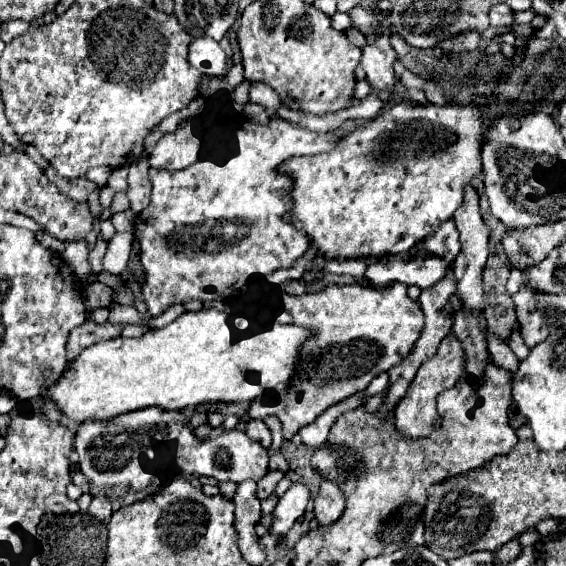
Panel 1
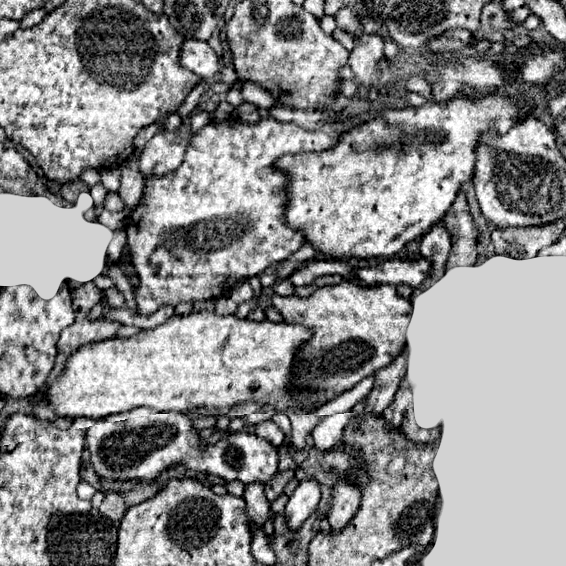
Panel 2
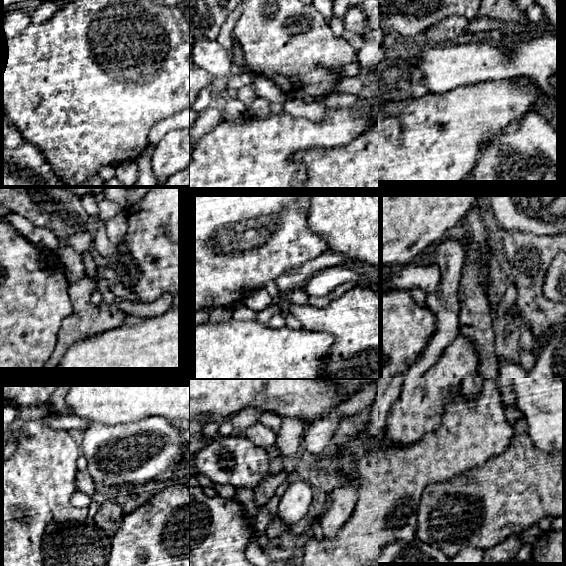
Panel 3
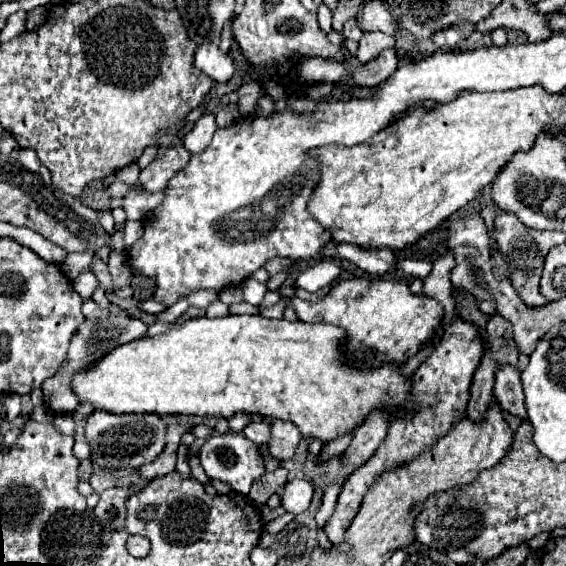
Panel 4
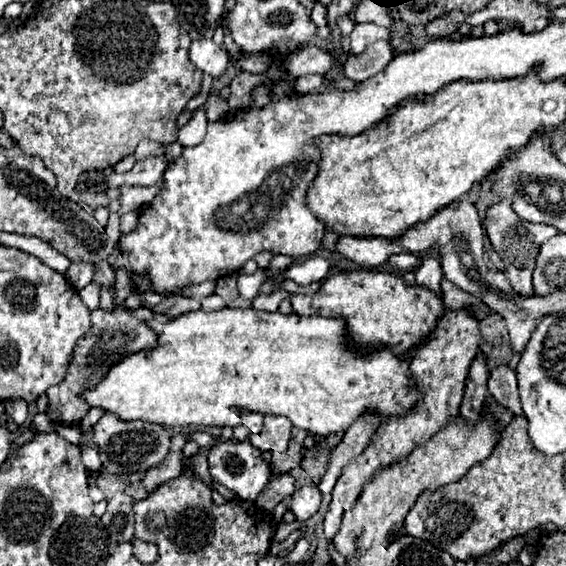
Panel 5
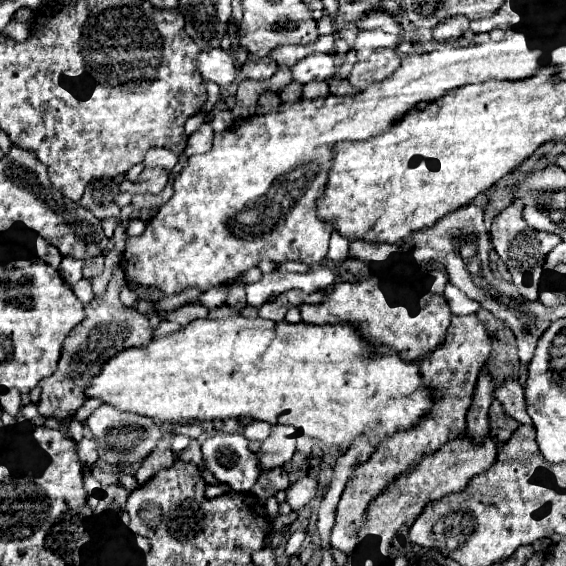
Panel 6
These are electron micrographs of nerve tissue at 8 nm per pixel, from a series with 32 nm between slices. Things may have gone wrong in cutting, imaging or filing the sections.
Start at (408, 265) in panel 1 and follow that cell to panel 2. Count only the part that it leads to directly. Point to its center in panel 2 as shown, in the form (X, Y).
(392, 271)

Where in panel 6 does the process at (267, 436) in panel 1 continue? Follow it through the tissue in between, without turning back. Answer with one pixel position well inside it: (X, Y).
(259, 431)

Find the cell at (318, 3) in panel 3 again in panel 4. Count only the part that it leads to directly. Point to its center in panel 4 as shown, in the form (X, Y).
(323, 13)

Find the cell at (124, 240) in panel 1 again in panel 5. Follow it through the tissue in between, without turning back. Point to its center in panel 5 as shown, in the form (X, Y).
(128, 223)

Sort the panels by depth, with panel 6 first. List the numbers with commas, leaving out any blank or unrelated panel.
6, 5, 4, 3, 2, 1

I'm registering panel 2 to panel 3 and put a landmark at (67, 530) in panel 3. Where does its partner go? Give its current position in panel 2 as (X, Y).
(74, 521)

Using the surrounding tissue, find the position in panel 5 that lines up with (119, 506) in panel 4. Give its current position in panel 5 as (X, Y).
(126, 513)

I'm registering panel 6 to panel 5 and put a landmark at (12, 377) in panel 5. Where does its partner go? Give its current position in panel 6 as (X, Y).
(5, 370)

